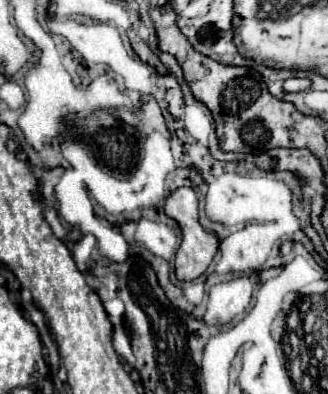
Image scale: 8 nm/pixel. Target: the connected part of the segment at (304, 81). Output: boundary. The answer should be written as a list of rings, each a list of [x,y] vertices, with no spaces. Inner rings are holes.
[[[292,77],[284,83],[284,91],[304,91],[310,87],[310,79],[308,77]]]

